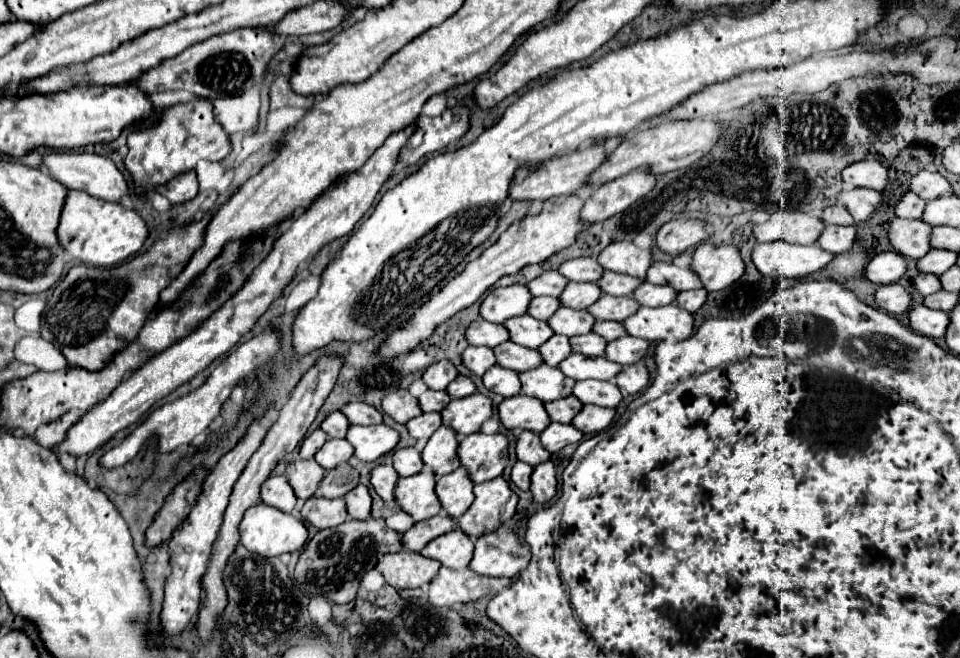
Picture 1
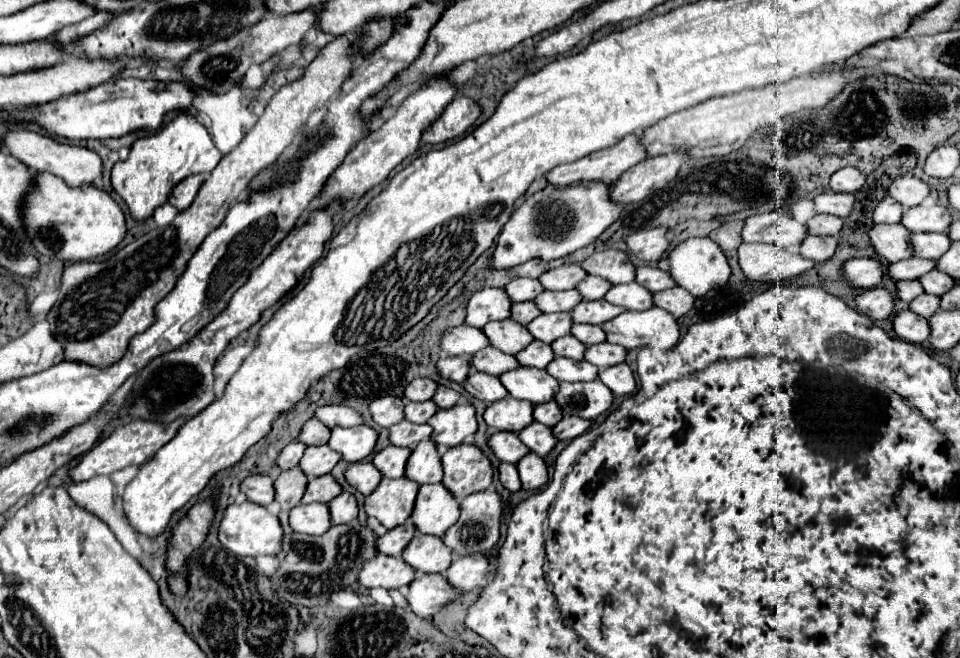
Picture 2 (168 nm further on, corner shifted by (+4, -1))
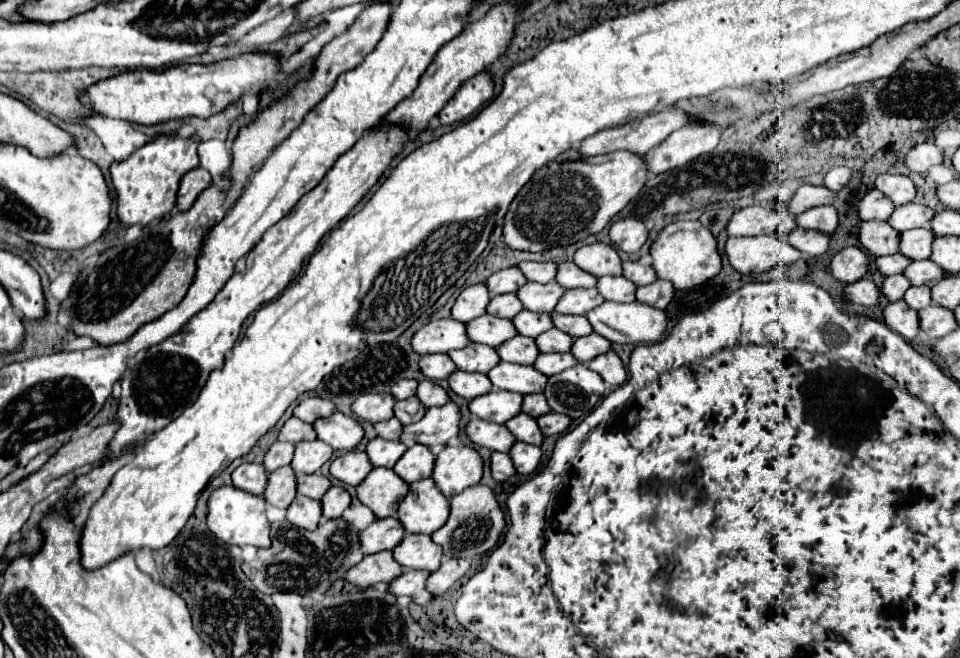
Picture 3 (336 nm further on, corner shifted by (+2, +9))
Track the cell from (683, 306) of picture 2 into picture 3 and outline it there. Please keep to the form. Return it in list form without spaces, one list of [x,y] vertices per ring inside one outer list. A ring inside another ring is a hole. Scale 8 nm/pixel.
[[[656,280],[656,282],[636,290],[636,300],[638,302],[660,308],[660,310],[664,310],[670,304],[672,296],[674,296],[674,286],[666,280]]]

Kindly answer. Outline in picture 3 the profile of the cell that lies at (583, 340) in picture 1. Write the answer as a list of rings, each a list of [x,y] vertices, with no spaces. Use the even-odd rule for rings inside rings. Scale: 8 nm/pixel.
[[[550,328],[536,338],[536,346],[540,352],[570,352],[572,338],[556,328]]]

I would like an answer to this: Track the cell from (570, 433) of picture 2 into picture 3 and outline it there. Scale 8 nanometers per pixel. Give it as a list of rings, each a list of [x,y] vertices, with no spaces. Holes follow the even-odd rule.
[[[548,412],[548,414],[542,414],[536,418],[540,430],[544,436],[554,436],[554,434],[562,434],[568,424],[570,424],[570,418],[564,416],[564,414],[554,414],[554,412]]]

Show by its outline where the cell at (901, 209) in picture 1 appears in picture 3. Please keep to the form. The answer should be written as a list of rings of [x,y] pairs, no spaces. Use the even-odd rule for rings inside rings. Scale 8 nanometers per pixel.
[[[876,188],[870,190],[860,202],[858,202],[858,218],[860,220],[888,220],[894,210],[894,204],[880,194]]]

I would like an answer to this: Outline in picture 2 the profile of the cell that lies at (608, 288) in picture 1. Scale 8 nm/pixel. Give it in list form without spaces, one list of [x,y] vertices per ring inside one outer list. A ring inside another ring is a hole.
[[[586,276],[582,282],[578,282],[576,290],[584,296],[584,300],[600,300],[600,298],[606,296],[606,292],[608,292],[610,286],[612,284],[600,280],[596,276]]]

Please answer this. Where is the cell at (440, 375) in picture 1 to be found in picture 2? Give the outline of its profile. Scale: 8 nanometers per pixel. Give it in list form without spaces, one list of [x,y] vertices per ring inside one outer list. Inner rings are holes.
[[[416,378],[412,380],[406,390],[404,390],[404,398],[406,400],[414,400],[414,402],[422,402],[422,400],[430,400],[432,392],[436,392],[436,382],[428,380],[428,378]]]

